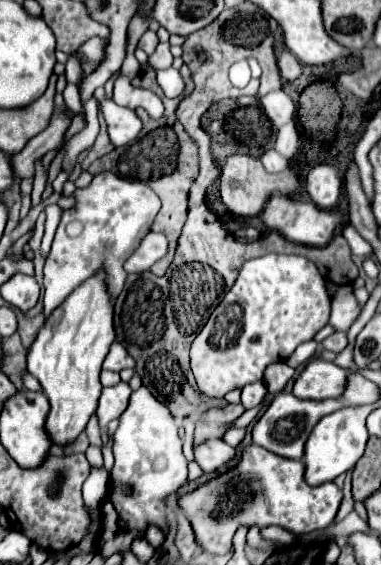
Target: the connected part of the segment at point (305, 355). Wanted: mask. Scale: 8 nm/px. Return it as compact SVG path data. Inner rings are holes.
M306 341L306 343L302 343L290 357L288 357L285 362L296 369L306 361L310 361L312 357L314 357L314 353L316 353L316 347L318 347L318 343L316 341Z

